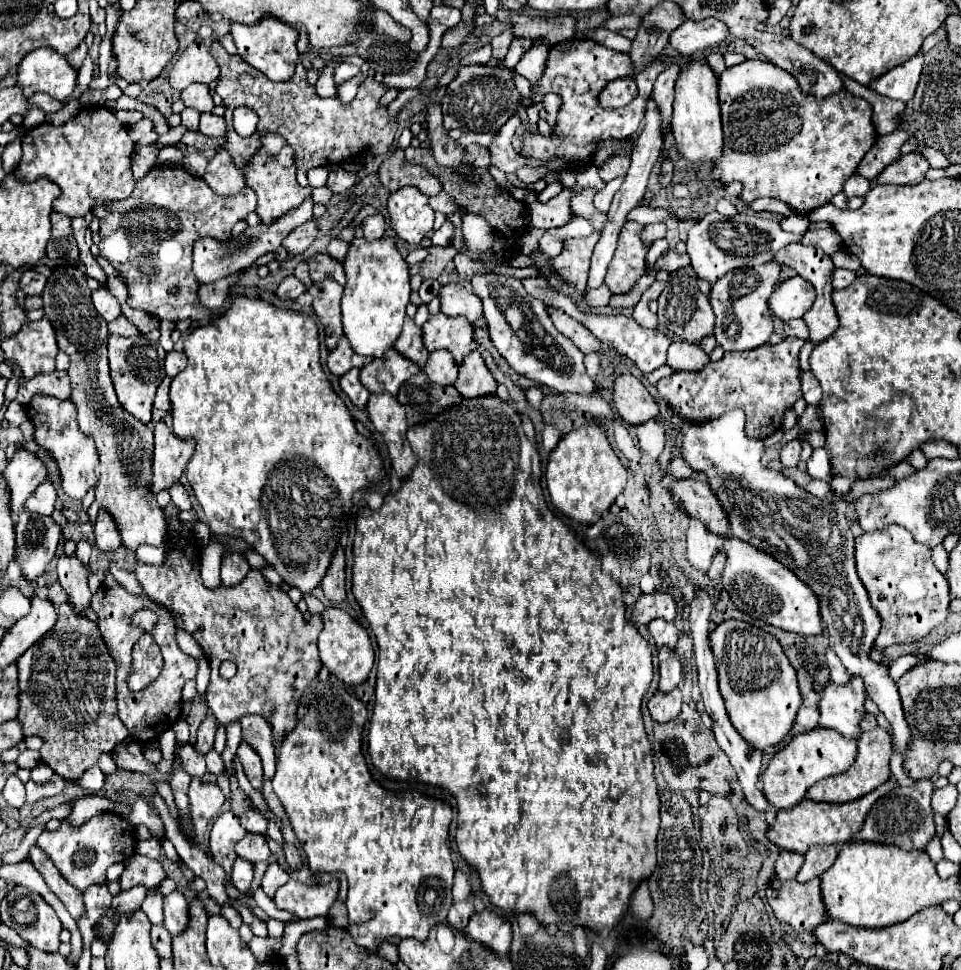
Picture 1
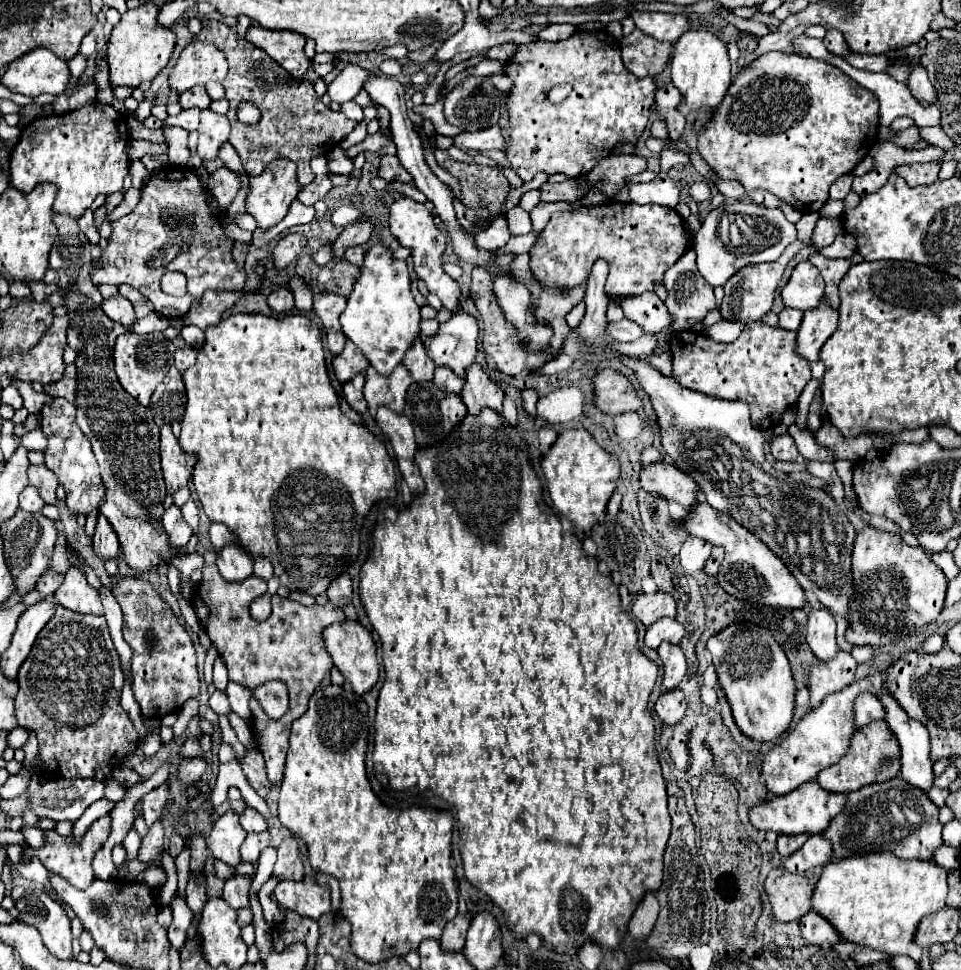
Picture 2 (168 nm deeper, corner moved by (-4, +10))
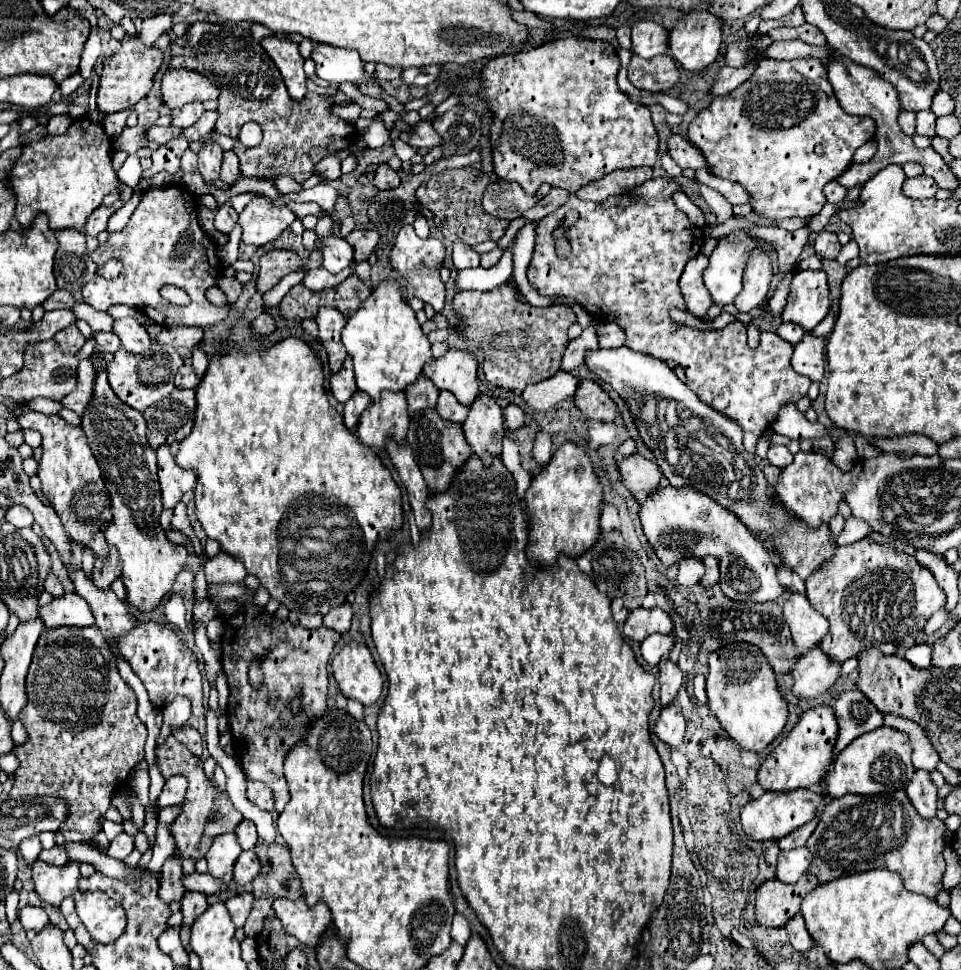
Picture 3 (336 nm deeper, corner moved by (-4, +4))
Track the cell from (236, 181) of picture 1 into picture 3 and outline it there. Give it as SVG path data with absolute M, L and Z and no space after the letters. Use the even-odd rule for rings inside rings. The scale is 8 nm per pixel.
M223 203L215 213L215 229L219 233L231 233L235 225L237 225L237 211L231 207L231 203Z

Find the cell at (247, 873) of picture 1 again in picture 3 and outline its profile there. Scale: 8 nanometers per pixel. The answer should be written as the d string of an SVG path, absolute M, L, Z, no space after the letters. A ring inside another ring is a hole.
M251 893L235 895L235 897L231 897L231 899L225 901L235 927L243 927L245 925L245 919L247 919L247 915L251 911L251 903L253 903L253 895Z

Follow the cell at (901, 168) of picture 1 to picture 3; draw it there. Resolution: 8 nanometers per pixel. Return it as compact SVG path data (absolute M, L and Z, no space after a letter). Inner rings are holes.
M925 175L905 179L905 185L903 185L905 197L911 197L911 199L929 199L929 197L935 197L935 191L937 191L937 183Z

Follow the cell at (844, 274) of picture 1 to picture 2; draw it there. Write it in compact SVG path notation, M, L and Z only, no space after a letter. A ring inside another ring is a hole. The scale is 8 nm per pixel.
M813 253L809 257L809 261L821 271L821 275L825 279L825 295L827 295L829 303L837 309L839 307L837 285L845 277L845 273L851 269L851 261L849 259L827 259L821 253Z

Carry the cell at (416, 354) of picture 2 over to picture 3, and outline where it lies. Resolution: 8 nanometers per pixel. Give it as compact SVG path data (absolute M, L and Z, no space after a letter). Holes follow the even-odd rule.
M421 375L421 381L417 381L417 385L409 385L409 389L405 391L405 397L409 405L409 415L415 415L417 411L435 409L439 389L425 375Z

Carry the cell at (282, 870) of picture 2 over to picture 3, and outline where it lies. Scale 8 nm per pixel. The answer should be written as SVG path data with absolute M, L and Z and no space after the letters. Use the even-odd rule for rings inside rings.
M257 839L255 843L255 853L261 861L261 873L257 877L257 881L253 881L253 895L255 895L255 903L253 903L253 909L247 917L247 923L243 925L245 929L245 937L255 937L259 931L261 931L261 925L273 905L275 899L279 897L285 897L285 899L299 899L303 893L301 893L301 883L297 881L297 873L293 869L293 863L291 863L291 853L289 853L289 847L283 845L283 843L271 843L267 845L265 841Z

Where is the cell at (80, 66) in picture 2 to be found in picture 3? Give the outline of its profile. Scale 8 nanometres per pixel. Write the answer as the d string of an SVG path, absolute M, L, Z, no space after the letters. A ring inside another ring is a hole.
M77 73L77 75L73 75L73 77L69 77L69 79L65 79L61 85L59 85L59 89L61 89L61 95L63 95L63 99L67 99L79 85L83 83L83 77Z

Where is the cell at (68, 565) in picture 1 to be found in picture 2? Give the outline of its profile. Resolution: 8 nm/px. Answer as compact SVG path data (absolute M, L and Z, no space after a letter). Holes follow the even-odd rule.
M69 567L63 585L55 593L55 603L77 611L77 613L93 613L103 615L103 605L99 593L87 583L85 575L77 567Z

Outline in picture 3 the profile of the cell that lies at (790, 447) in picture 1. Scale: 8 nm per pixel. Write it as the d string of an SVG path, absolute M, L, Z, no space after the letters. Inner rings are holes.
M771 445L769 453L767 453L767 459L769 459L771 465L783 469L785 465L789 465L789 461L793 461L793 455L789 453L789 449L785 445Z

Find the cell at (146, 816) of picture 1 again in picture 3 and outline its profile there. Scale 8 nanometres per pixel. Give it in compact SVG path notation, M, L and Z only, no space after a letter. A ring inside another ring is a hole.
M169 857L163 865L163 877L161 877L161 889L159 889L159 897L165 903L179 903L183 899L183 895L187 893L187 889L181 883L181 863L173 861L173 857Z

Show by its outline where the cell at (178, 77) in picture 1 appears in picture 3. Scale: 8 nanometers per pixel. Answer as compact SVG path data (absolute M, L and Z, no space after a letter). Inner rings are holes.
M175 69L163 75L161 97L169 109L177 109L181 105L195 103L195 101L199 103L211 101L211 99L217 99L217 95L219 95L219 89L207 77L195 71Z

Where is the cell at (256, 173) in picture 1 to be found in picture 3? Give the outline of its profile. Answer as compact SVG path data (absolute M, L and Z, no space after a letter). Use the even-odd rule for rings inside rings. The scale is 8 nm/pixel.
M255 197L241 213L241 241L247 245L263 247L269 241L277 239L285 227L289 227L297 215L287 207L273 207L267 197Z

